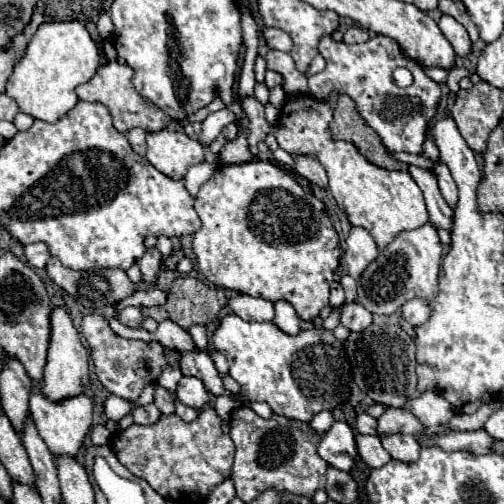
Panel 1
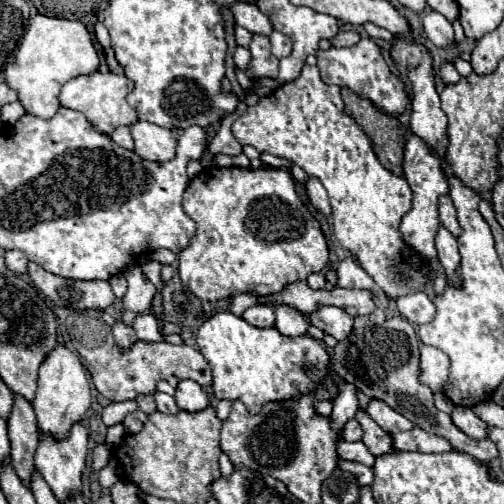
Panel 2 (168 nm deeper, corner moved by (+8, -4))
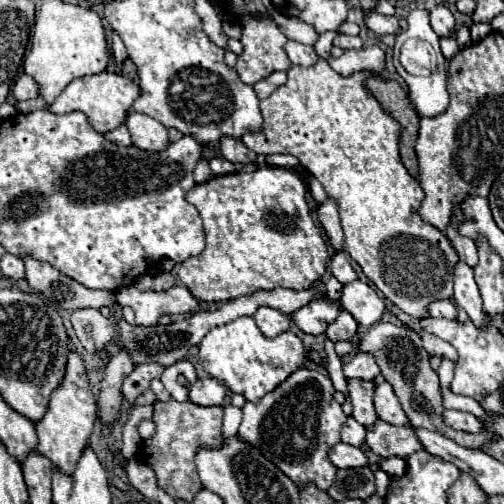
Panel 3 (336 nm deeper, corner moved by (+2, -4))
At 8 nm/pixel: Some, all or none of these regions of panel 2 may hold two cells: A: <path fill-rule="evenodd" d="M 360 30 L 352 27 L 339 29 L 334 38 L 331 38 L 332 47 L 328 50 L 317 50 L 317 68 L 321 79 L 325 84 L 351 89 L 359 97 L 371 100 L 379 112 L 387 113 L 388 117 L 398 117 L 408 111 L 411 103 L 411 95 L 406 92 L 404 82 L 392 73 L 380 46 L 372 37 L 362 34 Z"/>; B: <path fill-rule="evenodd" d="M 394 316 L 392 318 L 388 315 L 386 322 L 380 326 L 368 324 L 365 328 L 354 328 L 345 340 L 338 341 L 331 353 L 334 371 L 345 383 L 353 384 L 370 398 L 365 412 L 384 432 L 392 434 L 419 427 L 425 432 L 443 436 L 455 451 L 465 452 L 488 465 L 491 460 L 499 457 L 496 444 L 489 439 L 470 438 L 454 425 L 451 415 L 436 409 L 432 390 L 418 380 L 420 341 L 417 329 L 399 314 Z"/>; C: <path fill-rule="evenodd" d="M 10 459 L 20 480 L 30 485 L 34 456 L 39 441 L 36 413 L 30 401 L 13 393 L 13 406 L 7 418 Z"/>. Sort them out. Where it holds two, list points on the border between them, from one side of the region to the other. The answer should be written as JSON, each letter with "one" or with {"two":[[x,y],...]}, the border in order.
{"A":{"two":[[362,36],[356,43],[350,46],[332,47]]},"B":{"two":[[370,399],[382,399],[416,426]]},"C":"one"}

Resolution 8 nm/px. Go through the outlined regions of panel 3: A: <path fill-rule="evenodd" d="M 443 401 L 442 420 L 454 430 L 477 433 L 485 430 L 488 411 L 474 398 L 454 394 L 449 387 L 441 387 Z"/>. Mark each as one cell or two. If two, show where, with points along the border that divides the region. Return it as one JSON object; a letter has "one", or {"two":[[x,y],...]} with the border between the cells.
{"A":{"two":[[445,409],[452,408],[467,411],[484,422]]}}

